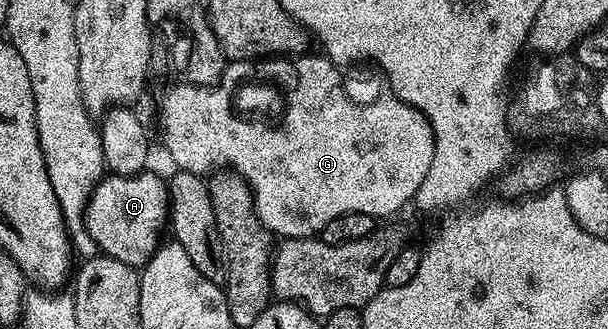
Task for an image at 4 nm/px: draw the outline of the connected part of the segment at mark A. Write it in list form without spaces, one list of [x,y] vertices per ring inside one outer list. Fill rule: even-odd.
[[[151,170],[135,176],[104,175],[91,189],[91,197],[81,223],[93,234],[96,249],[117,262],[125,262],[133,269],[142,269],[147,259],[156,252],[161,243],[159,235],[169,224],[169,188]]]

